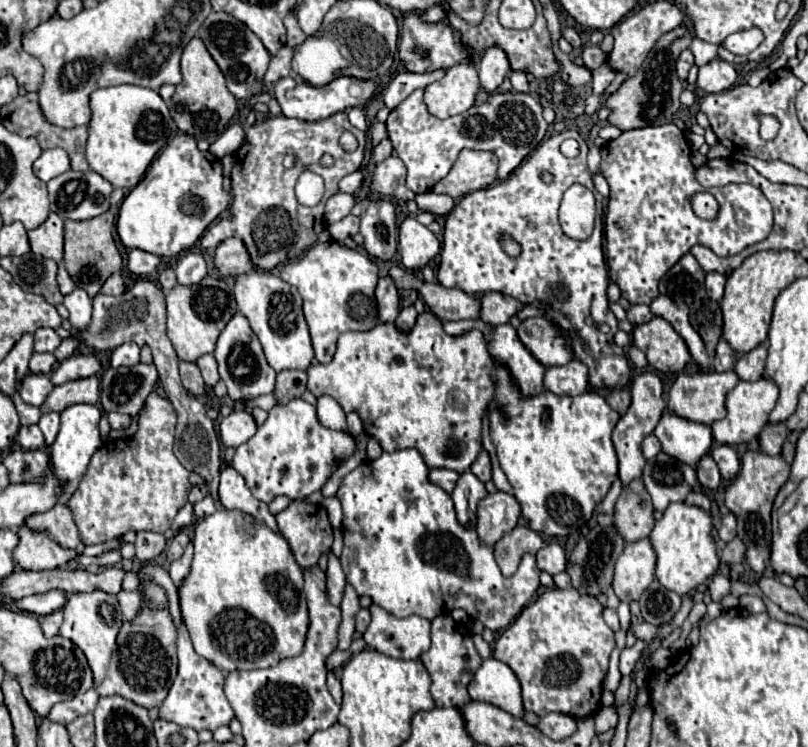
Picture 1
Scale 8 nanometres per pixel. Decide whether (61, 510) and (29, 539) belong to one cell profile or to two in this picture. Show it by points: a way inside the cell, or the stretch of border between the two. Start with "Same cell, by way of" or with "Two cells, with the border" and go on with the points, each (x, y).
Two cells, with the border (25, 524), (36, 531), (45, 531), (49, 538), (57, 541), (57, 544), (60, 544), (62, 547), (75, 550)

